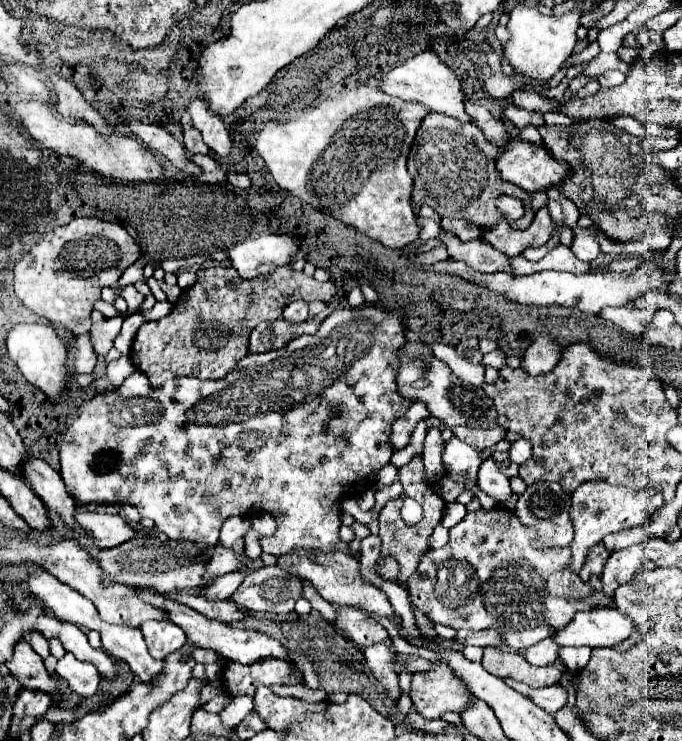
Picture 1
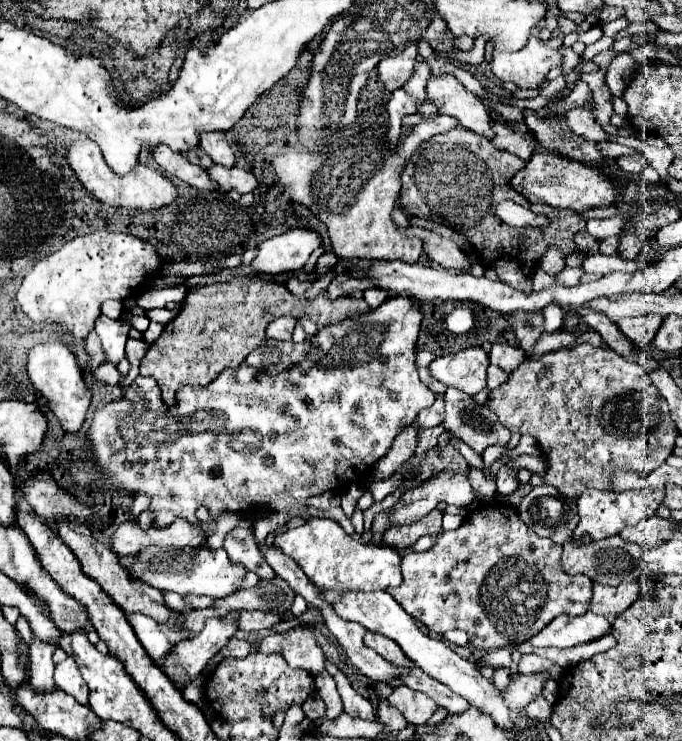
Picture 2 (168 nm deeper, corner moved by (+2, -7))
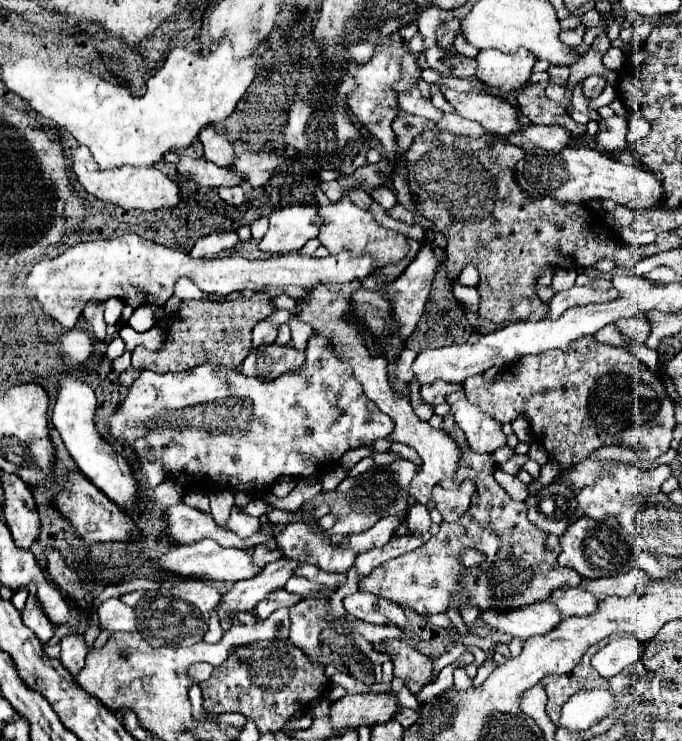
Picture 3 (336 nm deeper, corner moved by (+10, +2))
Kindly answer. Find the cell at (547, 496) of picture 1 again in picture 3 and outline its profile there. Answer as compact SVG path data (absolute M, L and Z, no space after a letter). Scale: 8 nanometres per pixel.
M548 484L526 498L528 520L542 532L562 536L576 512L576 496L564 484Z

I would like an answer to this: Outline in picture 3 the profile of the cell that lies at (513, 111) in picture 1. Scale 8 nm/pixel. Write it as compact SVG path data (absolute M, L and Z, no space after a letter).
M590 76L590 78L586 78L586 86L584 86L582 94L584 94L584 98L594 98L604 90L604 86L606 86L606 80L602 76Z

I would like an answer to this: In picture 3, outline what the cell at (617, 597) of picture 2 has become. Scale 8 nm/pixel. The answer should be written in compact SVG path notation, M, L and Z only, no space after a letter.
M582 586L556 590L550 596L550 602L556 604L564 616L586 616L586 614L596 612L598 604L600 604L600 600Z

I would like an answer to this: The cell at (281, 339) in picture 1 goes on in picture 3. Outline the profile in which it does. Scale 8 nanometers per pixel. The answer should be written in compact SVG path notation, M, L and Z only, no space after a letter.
M264 344L262 348L252 348L246 360L242 362L242 372L246 376L256 376L260 380L274 380L280 374L290 370L298 370L304 364L304 352L278 346L278 344Z

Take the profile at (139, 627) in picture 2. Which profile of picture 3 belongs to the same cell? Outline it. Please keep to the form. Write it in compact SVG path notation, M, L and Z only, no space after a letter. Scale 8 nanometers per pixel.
M110 598L98 606L98 628L110 632L138 632L140 622L134 608L126 606L120 598Z

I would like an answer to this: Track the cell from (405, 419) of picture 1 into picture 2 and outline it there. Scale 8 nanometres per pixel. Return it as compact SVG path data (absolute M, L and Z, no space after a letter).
M438 395L432 407L420 411L416 423L418 423L422 429L428 429L428 427L440 425L442 421L444 421L444 395Z

